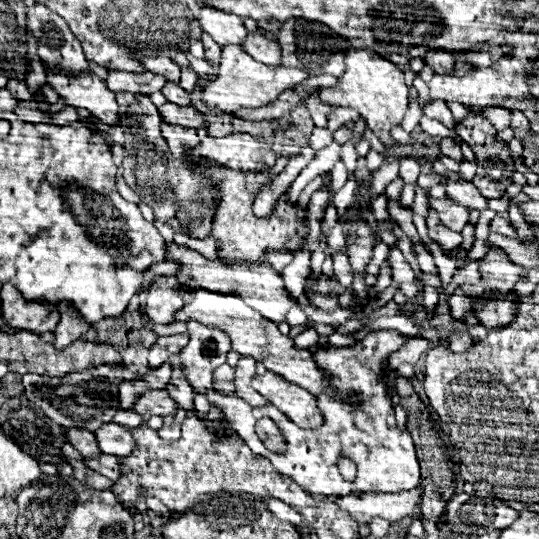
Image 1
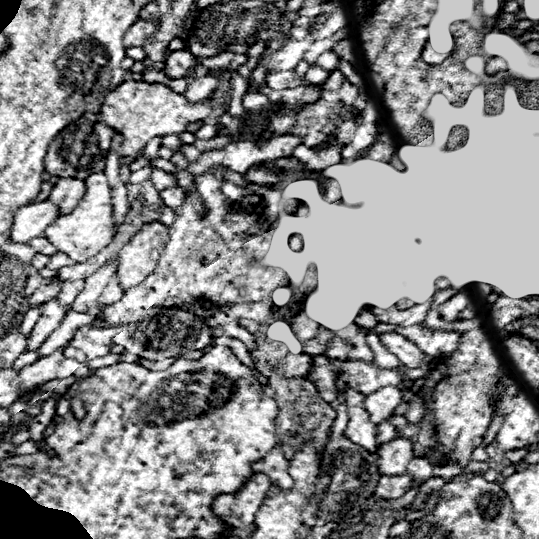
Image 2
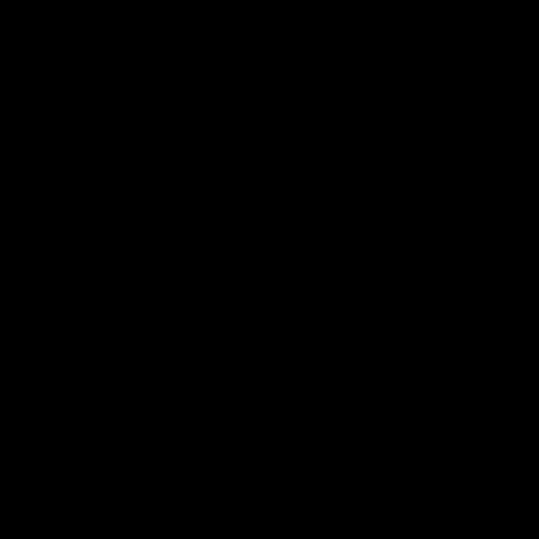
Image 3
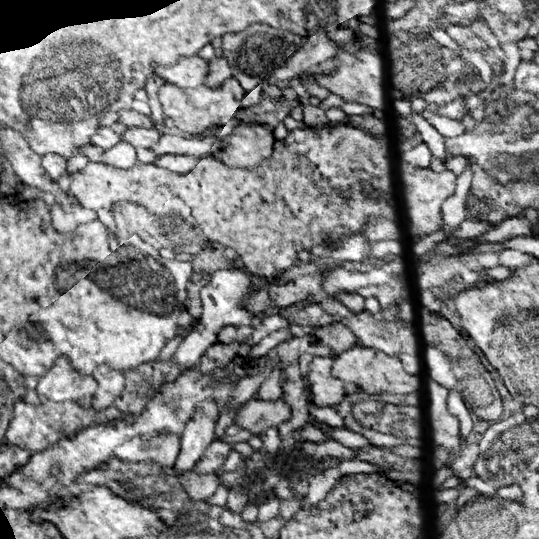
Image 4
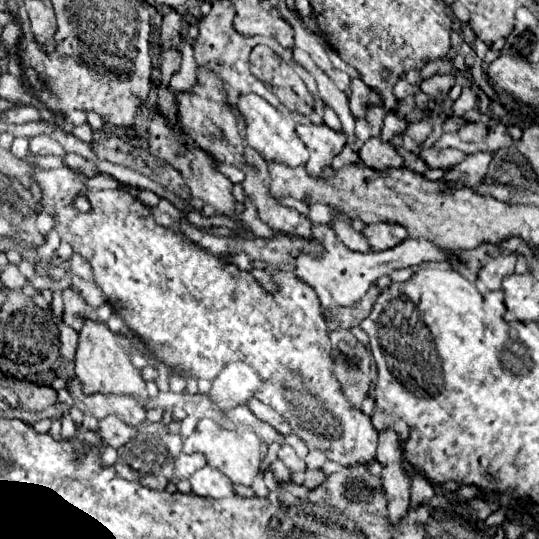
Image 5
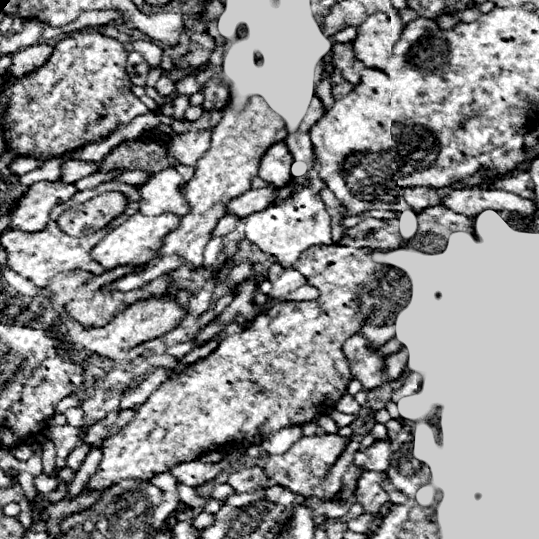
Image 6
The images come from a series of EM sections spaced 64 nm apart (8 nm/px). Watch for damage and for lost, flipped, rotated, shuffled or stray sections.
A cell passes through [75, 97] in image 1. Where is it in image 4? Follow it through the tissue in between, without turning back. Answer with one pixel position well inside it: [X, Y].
[323, 182]

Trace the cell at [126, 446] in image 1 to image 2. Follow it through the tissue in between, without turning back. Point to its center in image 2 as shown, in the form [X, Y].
[394, 458]

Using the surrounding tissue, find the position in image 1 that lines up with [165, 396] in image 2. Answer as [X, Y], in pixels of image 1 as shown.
[97, 207]

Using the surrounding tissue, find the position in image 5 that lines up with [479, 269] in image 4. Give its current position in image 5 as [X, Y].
[100, 139]

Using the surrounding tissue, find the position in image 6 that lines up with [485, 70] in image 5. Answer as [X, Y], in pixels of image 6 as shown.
[151, 14]

